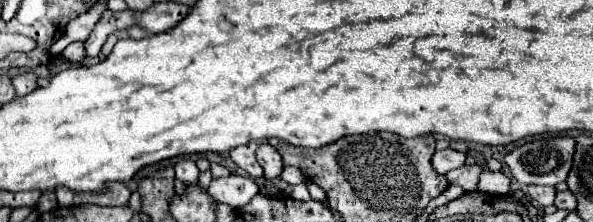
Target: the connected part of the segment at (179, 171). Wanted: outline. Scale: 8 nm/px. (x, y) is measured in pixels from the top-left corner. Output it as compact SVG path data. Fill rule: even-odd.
M181 159L175 163L175 177L181 183L195 183L199 179L200 173L195 161L191 161L191 159Z

